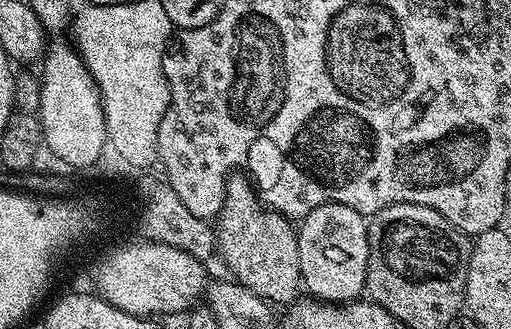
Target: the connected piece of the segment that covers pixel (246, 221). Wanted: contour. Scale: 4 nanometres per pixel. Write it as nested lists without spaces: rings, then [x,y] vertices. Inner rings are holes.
[[[229,176],[224,202],[214,218],[214,232],[218,257],[228,264],[233,273],[229,274],[239,284],[273,306],[292,304],[300,270],[297,230],[289,218],[265,206],[247,176]]]

